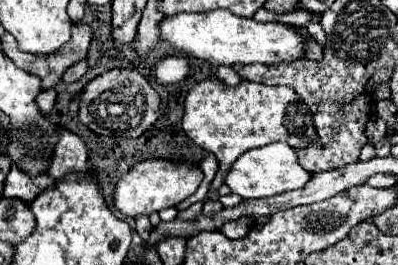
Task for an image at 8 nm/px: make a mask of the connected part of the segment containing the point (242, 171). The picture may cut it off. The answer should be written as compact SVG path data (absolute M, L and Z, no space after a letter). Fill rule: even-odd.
M274 142L274 144L262 146L262 148L248 150L242 156L238 156L238 160L230 168L224 182L230 186L230 190L234 194L242 196L244 200L254 200L254 198L268 198L268 196L298 190L298 188L306 186L310 182L310 178L312 178L312 174L300 166L294 150L288 144Z

